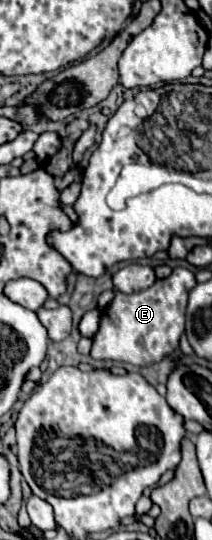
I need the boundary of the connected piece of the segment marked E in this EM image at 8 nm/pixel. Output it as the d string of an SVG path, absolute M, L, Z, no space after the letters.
M177 267L169 277L157 279L149 289L131 295L117 291L113 303L101 315L101 327L93 337L91 357L131 365L151 365L161 361L179 345L179 337L185 329L187 295L195 285L195 275L185 267Z

